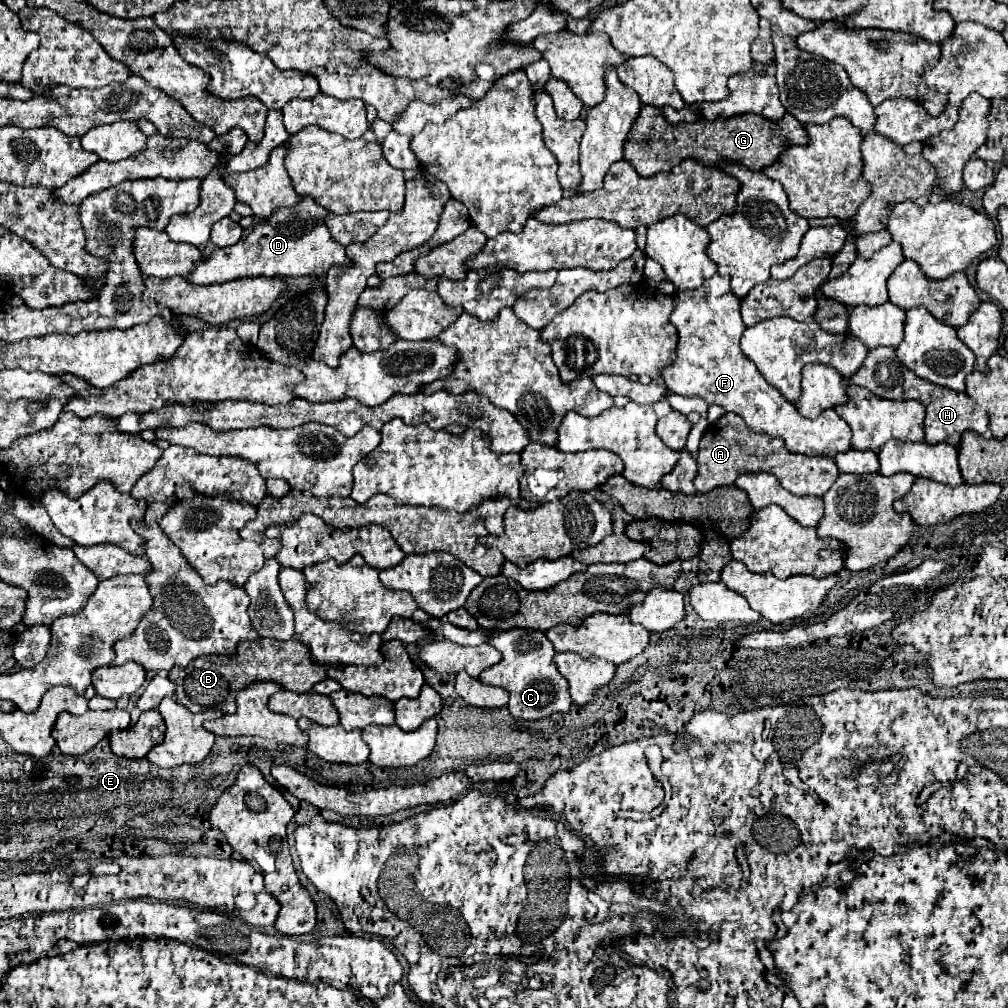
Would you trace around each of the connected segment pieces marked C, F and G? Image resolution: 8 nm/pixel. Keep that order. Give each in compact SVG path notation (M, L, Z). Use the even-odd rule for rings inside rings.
M512 628L490 636L490 644L502 652L502 662L484 670L480 680L484 684L500 686L510 694L508 712L520 720L542 720L556 712L568 712L572 706L566 678L556 670L552 658L554 648L544 632L528 628Z
M716 274L696 290L674 294L670 324L678 330L676 360L660 370L670 392L702 396L708 404L718 404L726 408L726 412L742 416L752 430L784 438L792 454L834 458L838 452L848 452L852 448L852 432L834 410L822 412L816 420L798 416L798 410L764 380L752 360L742 356L740 338L746 326L740 316L740 298L734 296L728 282L728 276Z
M642 106L642 118L638 118L626 140L624 160L628 160L642 176L654 176L658 172L668 172L686 158L700 160L708 166L718 162L738 162L750 170L762 170L770 166L784 148L808 144L806 128L786 114L780 122L768 122L758 114L740 114L726 120L698 120L694 124L670 126L662 112L654 106Z

